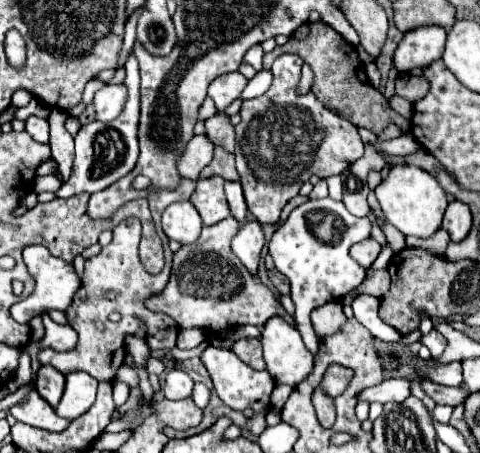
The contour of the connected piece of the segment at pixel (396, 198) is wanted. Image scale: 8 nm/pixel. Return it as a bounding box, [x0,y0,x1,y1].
[376,164,448,238]

